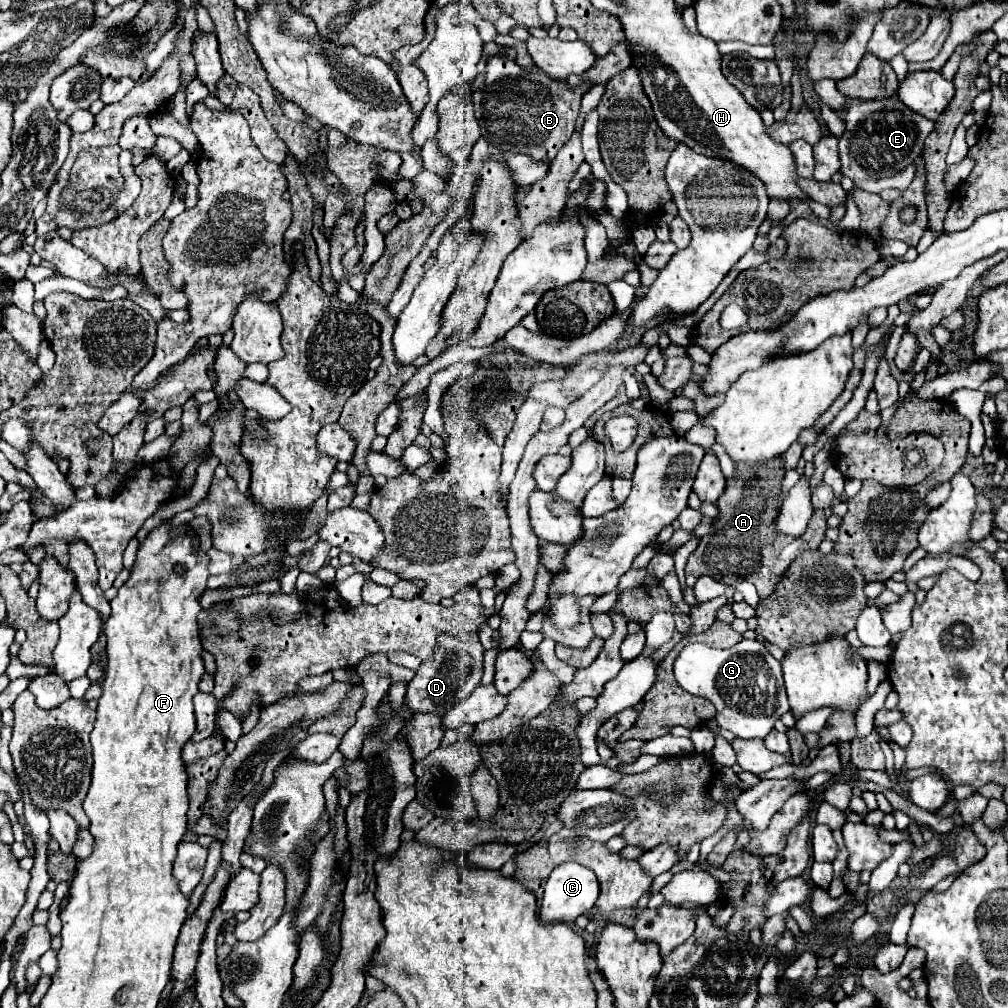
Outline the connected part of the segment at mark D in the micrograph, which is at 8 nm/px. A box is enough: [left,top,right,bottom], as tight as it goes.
[407,632,483,712]

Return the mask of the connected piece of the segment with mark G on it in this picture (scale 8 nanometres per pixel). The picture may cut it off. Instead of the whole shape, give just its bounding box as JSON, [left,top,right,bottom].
[673,640,789,738]

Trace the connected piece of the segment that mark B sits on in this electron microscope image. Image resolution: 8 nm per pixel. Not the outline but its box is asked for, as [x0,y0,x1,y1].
[473,56,591,162]

